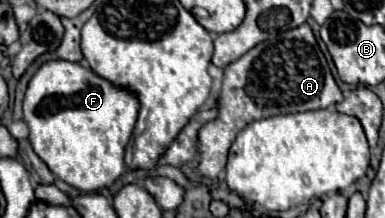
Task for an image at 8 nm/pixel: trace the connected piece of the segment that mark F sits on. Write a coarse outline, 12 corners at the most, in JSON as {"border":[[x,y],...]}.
{"border":[[42,63],[32,149],[86,193],[124,173],[140,103],[92,69]]}

